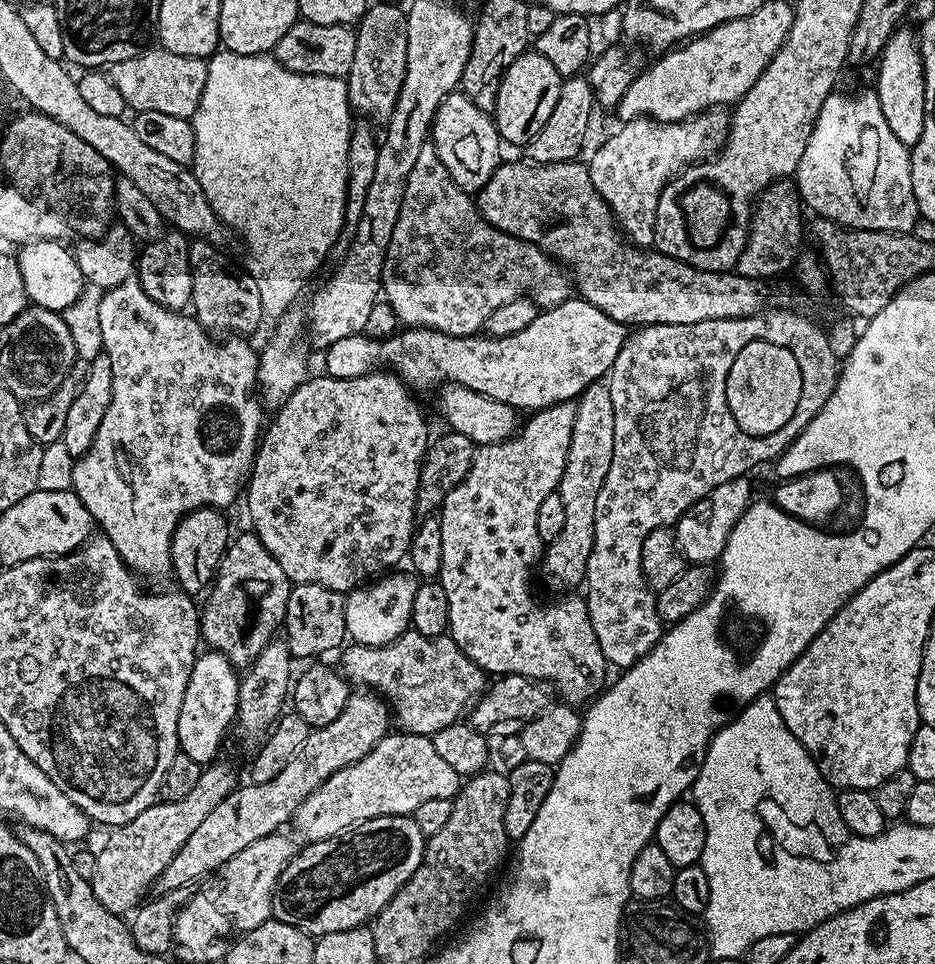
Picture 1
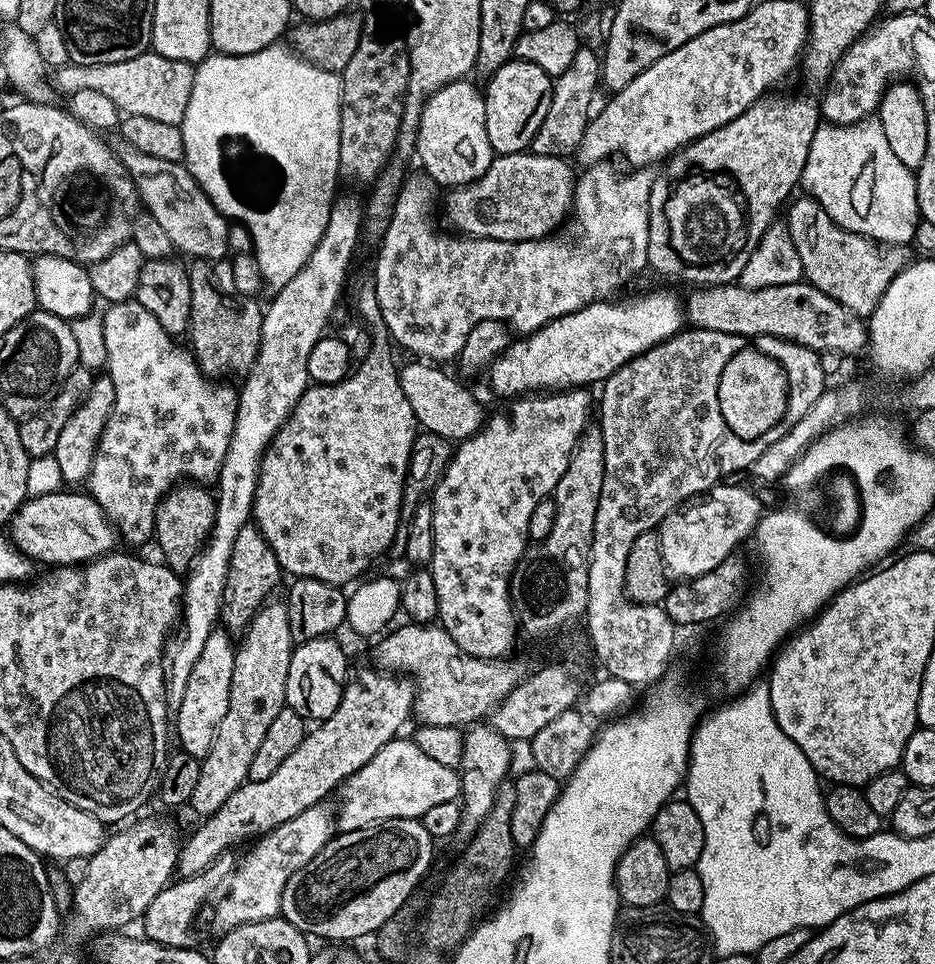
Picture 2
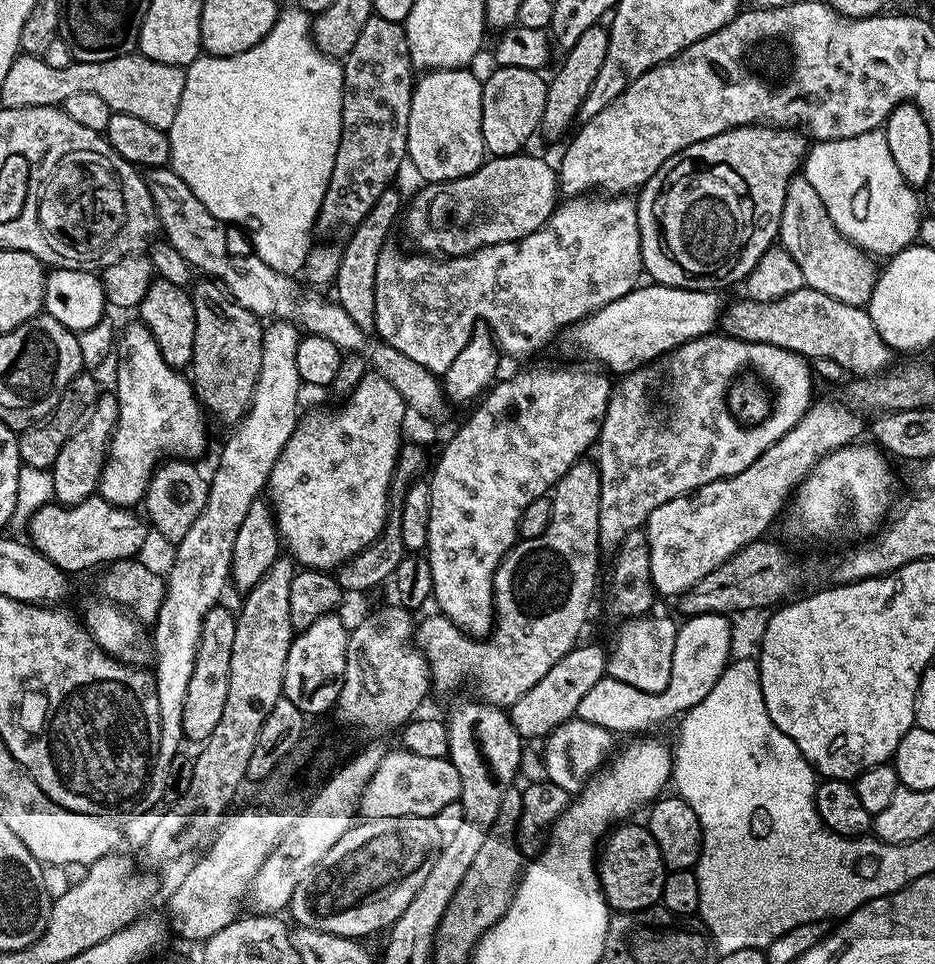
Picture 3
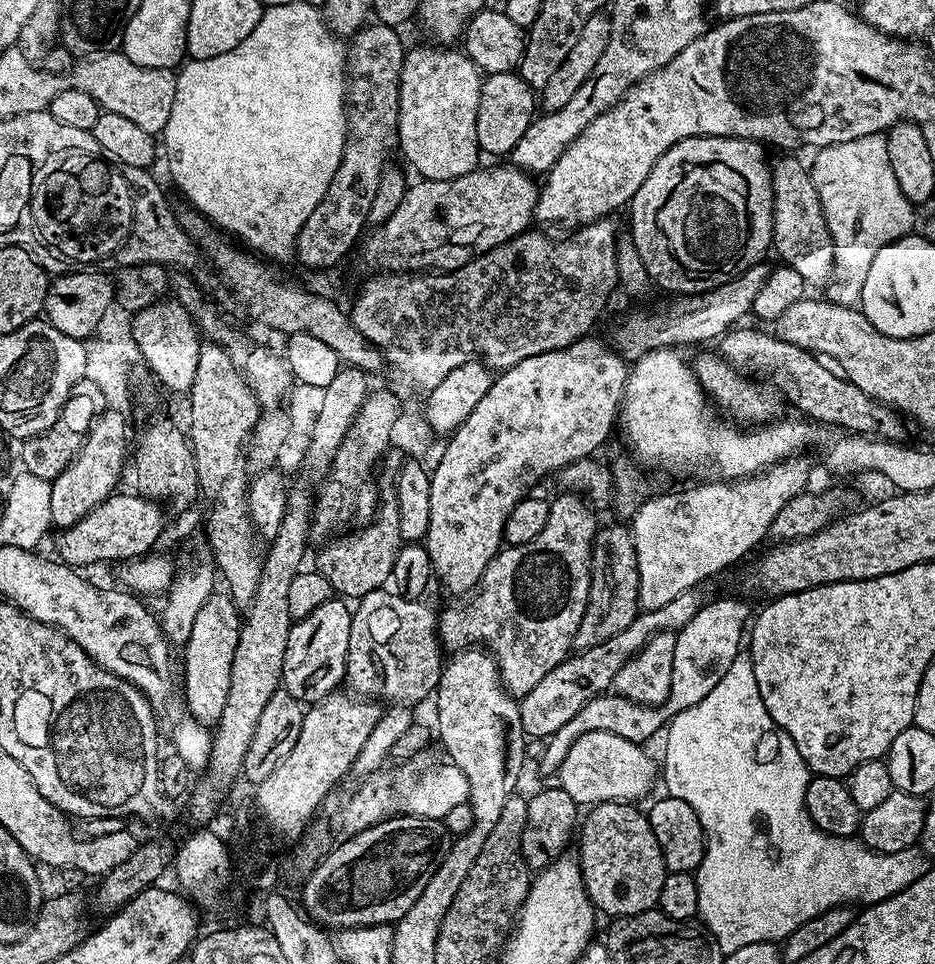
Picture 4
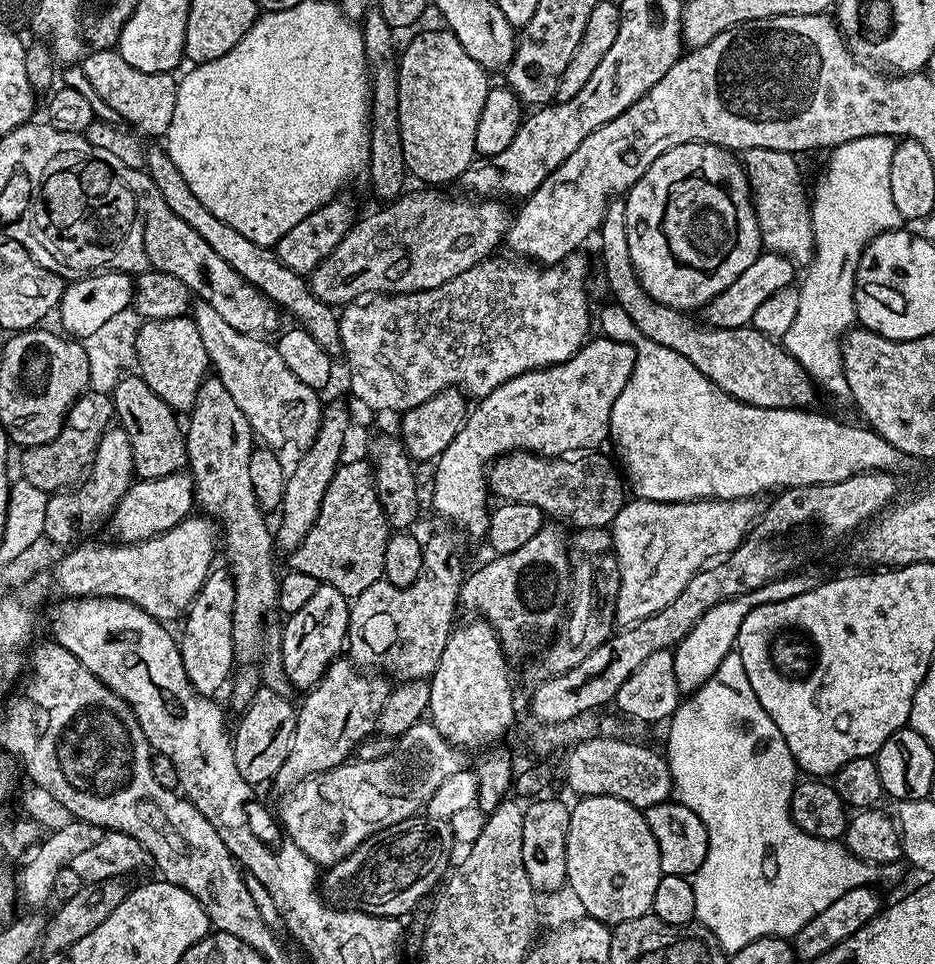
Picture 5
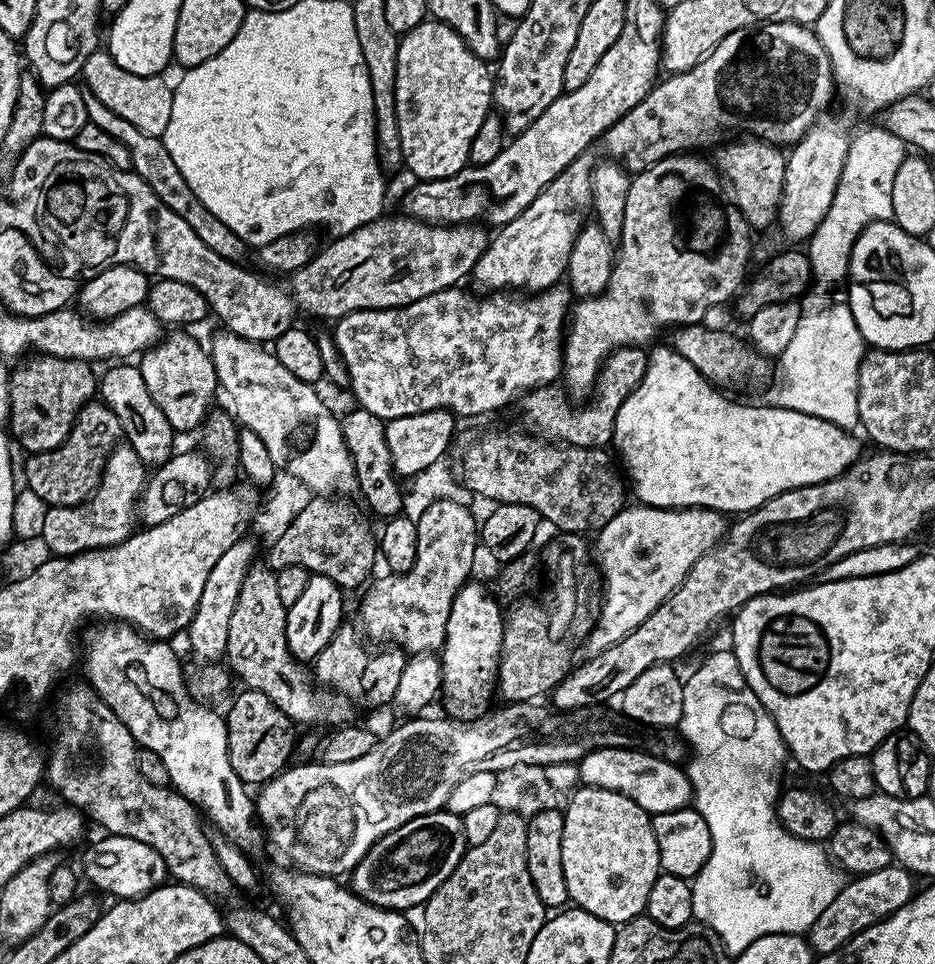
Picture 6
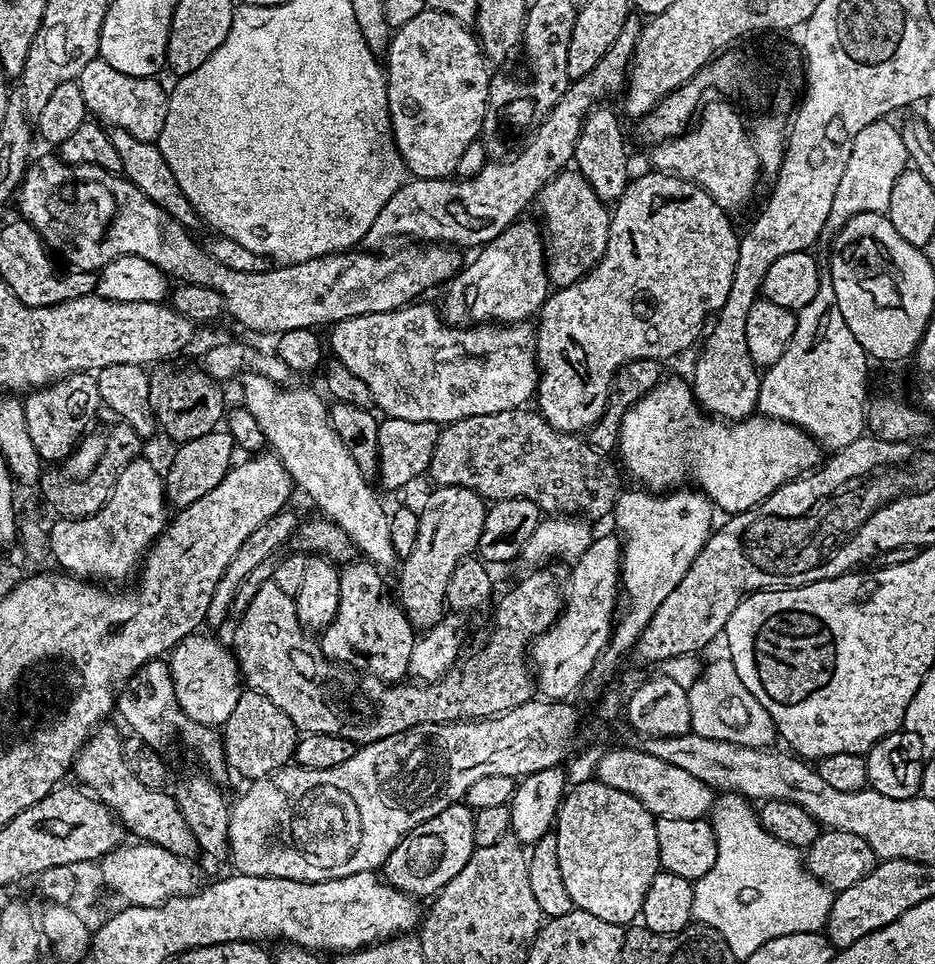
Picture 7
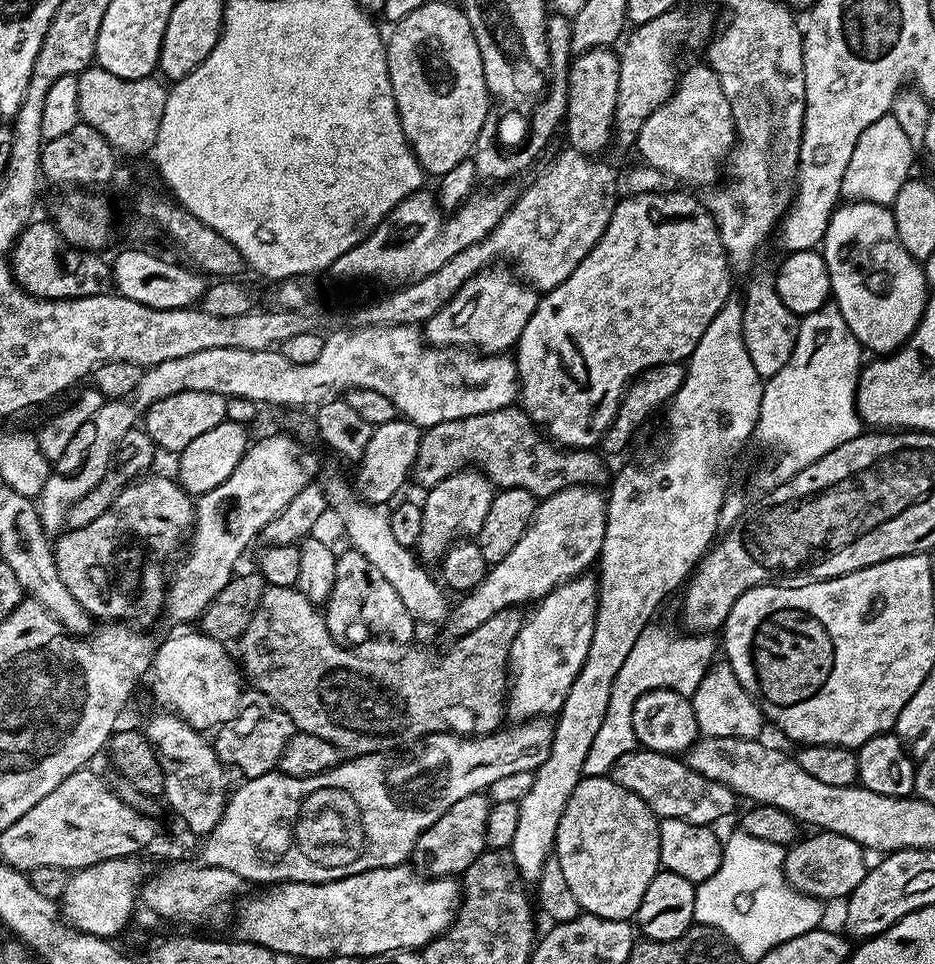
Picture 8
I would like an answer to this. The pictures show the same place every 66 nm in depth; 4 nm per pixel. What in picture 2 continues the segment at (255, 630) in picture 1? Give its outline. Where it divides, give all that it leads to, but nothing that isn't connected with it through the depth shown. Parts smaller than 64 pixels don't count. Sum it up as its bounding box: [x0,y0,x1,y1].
[220,523,282,634]

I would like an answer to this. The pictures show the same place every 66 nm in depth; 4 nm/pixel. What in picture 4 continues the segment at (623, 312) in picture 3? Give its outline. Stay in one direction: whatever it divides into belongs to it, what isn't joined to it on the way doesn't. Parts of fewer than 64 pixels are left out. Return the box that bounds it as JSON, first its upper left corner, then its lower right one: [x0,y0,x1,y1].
[614,262,769,362]

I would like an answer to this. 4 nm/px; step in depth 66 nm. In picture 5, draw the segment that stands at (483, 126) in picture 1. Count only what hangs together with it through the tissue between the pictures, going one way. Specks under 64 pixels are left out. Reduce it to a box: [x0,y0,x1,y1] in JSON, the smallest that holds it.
[398,30,490,186]

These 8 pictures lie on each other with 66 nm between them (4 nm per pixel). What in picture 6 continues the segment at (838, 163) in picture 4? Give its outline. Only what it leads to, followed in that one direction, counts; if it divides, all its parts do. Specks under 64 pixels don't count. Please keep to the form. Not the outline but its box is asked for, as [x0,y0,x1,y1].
[766,126,906,430]

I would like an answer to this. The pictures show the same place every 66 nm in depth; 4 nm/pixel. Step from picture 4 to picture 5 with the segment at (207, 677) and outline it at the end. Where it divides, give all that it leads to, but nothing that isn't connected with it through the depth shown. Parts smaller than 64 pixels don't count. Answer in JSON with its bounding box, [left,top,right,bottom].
[178,571,237,697]

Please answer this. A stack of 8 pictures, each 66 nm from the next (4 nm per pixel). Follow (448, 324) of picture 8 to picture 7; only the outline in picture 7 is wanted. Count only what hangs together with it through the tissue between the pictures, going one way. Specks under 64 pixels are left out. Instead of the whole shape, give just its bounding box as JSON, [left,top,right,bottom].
[442,218,550,325]

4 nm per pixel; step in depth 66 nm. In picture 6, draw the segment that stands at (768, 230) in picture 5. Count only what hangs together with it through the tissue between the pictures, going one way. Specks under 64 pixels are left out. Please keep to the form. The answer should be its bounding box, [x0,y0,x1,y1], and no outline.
[714,138,786,230]

